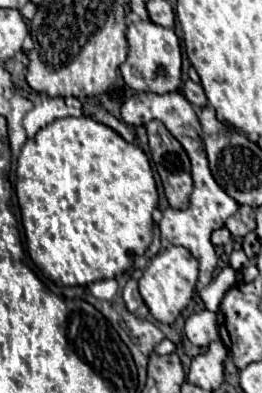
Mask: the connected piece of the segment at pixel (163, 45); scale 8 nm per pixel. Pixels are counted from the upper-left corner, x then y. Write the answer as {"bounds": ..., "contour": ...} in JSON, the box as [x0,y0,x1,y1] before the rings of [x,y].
{"bounds":[121,22,181,94],"contour":[[[133,22],[127,26],[129,52],[127,60],[121,64],[123,80],[129,88],[137,92],[167,94],[175,92],[181,84],[181,48],[173,30],[157,26],[153,22]]]}

